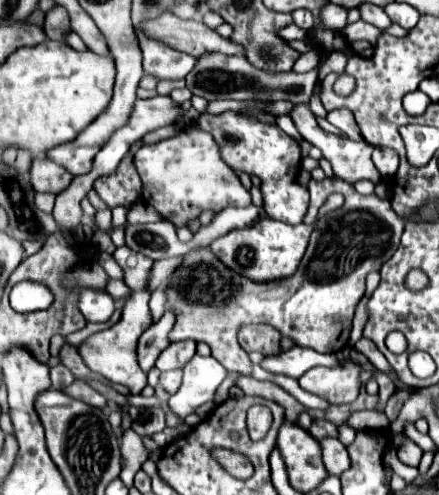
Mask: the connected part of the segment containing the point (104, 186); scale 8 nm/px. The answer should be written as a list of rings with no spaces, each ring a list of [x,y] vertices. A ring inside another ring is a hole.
[[[128,152],[112,174],[106,174],[104,178],[96,178],[92,186],[98,192],[98,196],[108,204],[108,208],[130,206],[140,200],[142,182],[140,176],[136,174],[132,158],[134,156]]]

